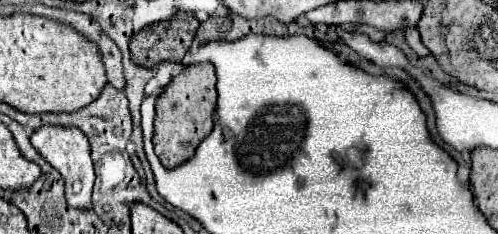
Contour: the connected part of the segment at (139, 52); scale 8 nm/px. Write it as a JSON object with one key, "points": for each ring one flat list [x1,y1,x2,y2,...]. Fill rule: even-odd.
{"points":[[174,16,172,20,152,24,132,36,130,54,132,54,134,62,138,62,138,66,146,66,146,68,154,68,162,62,182,62,184,54,188,52,188,48,194,40,198,26,200,26,200,22,194,16]]}

